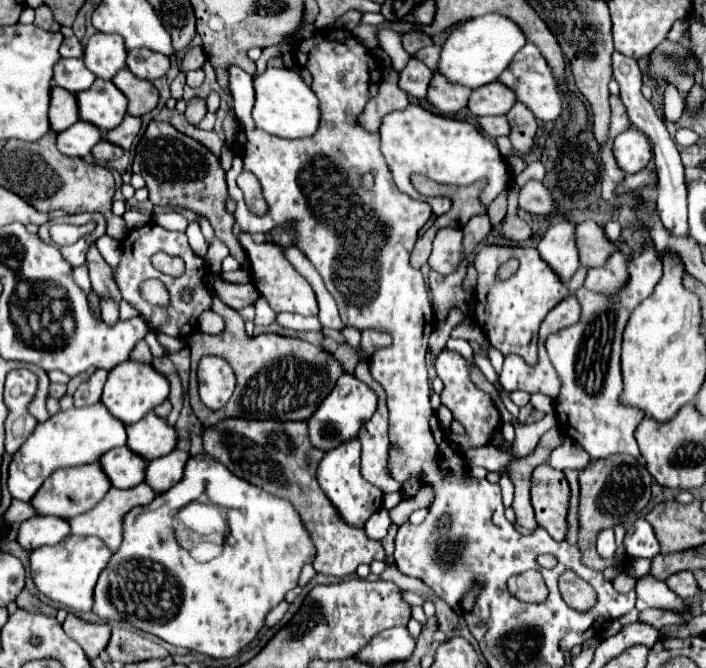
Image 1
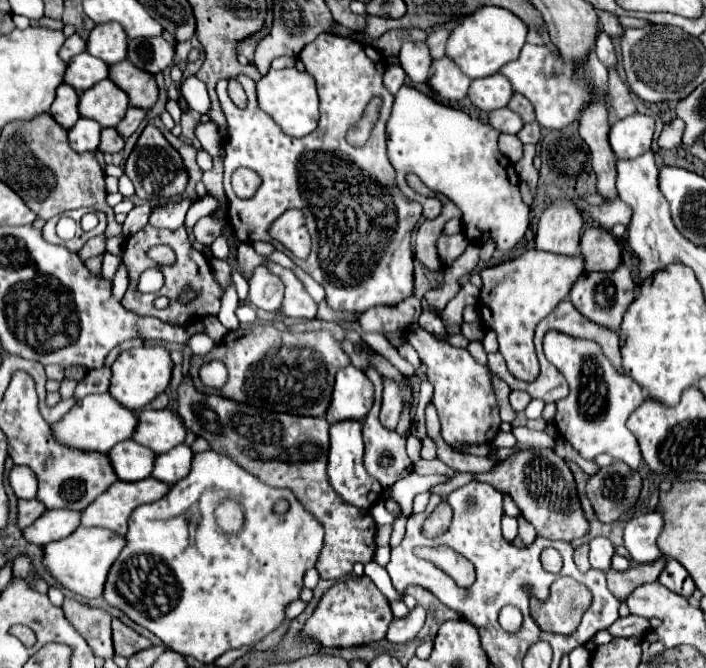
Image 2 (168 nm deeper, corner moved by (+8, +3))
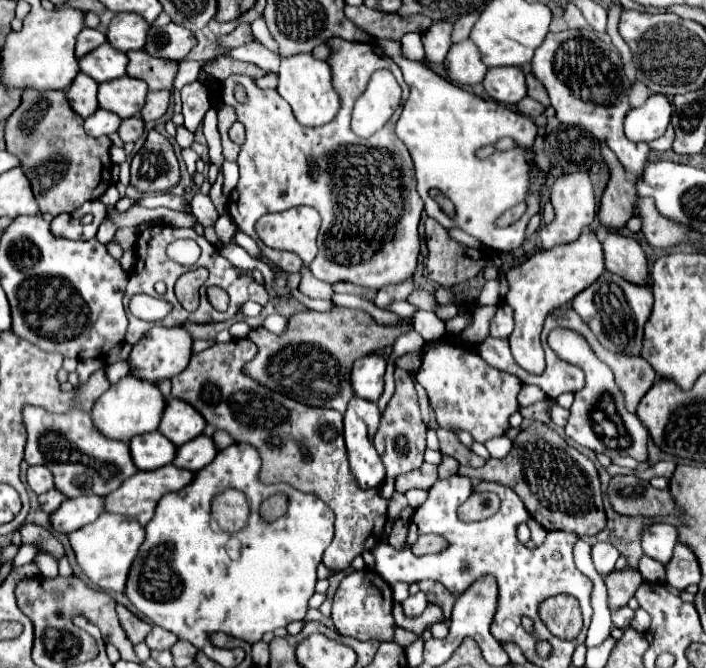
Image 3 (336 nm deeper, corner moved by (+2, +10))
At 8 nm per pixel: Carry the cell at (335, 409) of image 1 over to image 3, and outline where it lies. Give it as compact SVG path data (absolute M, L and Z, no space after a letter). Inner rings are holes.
M365 355L355 361L351 383L357 397L367 401L377 401L383 395L383 375L385 375L387 361L383 355Z

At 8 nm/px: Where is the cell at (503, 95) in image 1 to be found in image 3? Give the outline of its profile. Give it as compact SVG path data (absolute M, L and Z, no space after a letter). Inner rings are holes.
M493 67L487 71L483 85L495 101L505 105L517 105L527 95L525 73L519 67Z

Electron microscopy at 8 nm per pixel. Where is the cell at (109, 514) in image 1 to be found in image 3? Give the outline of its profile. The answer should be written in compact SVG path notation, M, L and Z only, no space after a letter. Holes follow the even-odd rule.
M173 463L165 465L161 469L153 469L153 471L137 471L133 477L123 481L123 485L119 489L115 489L113 493L109 493L109 497L105 497L105 509L109 513L121 513L121 515L135 517L137 521L141 521L141 525L147 525L153 519L153 513L155 513L159 499L165 493L181 491L183 487L187 487L193 481L193 477L195 477L193 471L175 467Z

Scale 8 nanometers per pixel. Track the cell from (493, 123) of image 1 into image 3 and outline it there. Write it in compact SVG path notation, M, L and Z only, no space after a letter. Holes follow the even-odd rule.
M525 97L521 103L517 103L517 109L519 109L523 115L527 115L527 117L533 117L533 119L545 113L545 107L543 107L541 103L533 101L531 97Z

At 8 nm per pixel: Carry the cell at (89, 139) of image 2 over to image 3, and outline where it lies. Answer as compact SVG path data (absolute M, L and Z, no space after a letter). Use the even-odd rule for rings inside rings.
M97 109L91 117L85 119L85 131L87 131L91 137L111 135L111 133L117 133L121 121L123 121L123 119L117 117L115 113L105 111L105 109Z

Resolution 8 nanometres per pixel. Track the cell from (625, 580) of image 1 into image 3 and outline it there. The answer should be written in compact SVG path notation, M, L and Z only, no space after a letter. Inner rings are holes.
M625 567L623 571L613 571L605 577L607 587L607 605L611 611L625 607L631 595L637 591L637 587L643 583L641 573Z

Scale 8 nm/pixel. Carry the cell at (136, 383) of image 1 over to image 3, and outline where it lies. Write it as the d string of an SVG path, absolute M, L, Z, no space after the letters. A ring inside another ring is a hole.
M157 325L147 335L143 335L141 341L133 347L133 351L129 355L129 365L133 365L133 375L135 377L157 383L159 379L175 377L177 373L181 373L189 365L191 347L193 347L193 339L183 327Z

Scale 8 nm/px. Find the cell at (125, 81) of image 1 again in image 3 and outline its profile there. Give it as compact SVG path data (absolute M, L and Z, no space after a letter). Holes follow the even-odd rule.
M129 51L127 75L143 79L151 91L173 89L173 79L177 75L177 61L153 57L147 51Z

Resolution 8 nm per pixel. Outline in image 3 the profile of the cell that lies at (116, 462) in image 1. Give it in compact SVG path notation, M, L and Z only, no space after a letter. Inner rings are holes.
M159 431L133 437L133 441L129 441L129 447L135 465L143 471L153 471L163 465L169 465L177 453L177 447Z

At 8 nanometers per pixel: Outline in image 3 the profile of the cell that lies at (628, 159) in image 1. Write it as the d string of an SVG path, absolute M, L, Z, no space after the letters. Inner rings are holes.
M651 95L641 107L635 107L625 117L625 135L631 141L653 141L661 137L669 125L673 107L665 95Z

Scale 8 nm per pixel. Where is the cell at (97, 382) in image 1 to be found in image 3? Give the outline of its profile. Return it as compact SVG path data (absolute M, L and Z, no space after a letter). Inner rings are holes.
M117 361L117 363L113 363L113 365L107 367L107 373L109 373L109 381L111 383L117 383L119 379L127 377L129 371L131 371L131 367L129 367L127 361Z

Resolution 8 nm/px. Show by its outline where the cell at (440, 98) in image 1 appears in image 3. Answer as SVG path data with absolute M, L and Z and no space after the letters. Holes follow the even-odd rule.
M471 39L455 43L447 55L449 79L457 85L477 85L483 81L487 67L481 61L481 53Z

